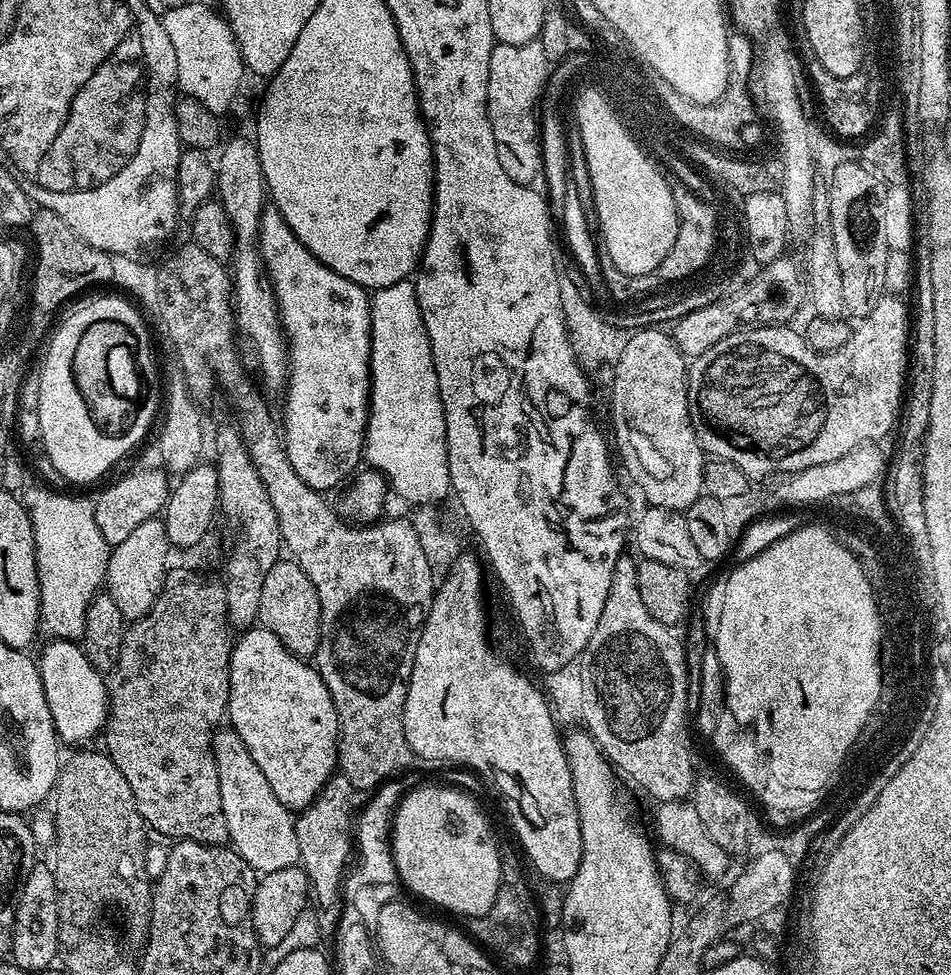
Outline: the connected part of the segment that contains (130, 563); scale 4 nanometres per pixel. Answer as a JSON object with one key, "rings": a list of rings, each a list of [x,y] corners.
{"rings":[[[160,518],[142,522],[142,526],[137,526],[124,541],[115,544],[109,551],[106,590],[110,594],[110,598],[114,598],[114,603],[117,604],[118,610],[122,610],[125,621],[131,622],[142,619],[154,606],[154,602],[164,585],[164,579],[168,577],[170,571],[168,552],[170,553],[170,545],[166,534],[166,526],[163,519]]]}

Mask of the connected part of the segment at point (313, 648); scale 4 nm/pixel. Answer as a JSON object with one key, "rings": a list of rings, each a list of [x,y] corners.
{"rings":[[[281,558],[277,560],[275,566],[266,574],[266,583],[262,585],[262,602],[258,606],[259,627],[270,630],[290,650],[295,656],[301,658],[315,657],[320,645],[320,603],[318,602],[318,590],[314,590],[314,582],[306,578],[306,570],[302,570],[296,565],[296,561],[291,558]]]}

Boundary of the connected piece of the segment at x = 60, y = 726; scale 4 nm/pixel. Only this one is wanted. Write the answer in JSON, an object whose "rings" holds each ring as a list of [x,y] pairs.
{"rings":[[[53,639],[52,644],[44,648],[44,657],[39,657],[40,677],[42,686],[46,690],[46,702],[50,705],[50,714],[54,718],[56,735],[65,745],[84,746],[87,740],[92,740],[101,735],[104,721],[108,718],[108,684],[105,677],[89,660],[86,659],[79,643],[71,640]]]}

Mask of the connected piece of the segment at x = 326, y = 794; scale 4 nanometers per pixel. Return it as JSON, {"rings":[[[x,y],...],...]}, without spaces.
{"rings":[[[336,774],[320,791],[314,803],[295,817],[299,863],[308,875],[310,892],[320,919],[320,939],[324,942],[335,941],[337,924],[341,918],[342,885],[350,864],[348,855],[351,857],[354,852],[354,821],[362,804],[360,796],[361,793],[347,778]]]}

